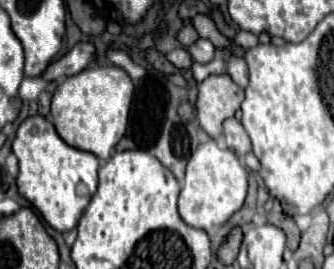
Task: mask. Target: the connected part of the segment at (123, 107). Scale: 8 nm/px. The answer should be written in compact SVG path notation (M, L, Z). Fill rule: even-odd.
M98 67L84 69L78 75L66 77L52 97L52 119L58 135L76 149L90 151L98 159L106 161L116 143L124 137L128 125L128 113L132 105L134 83L122 67Z

